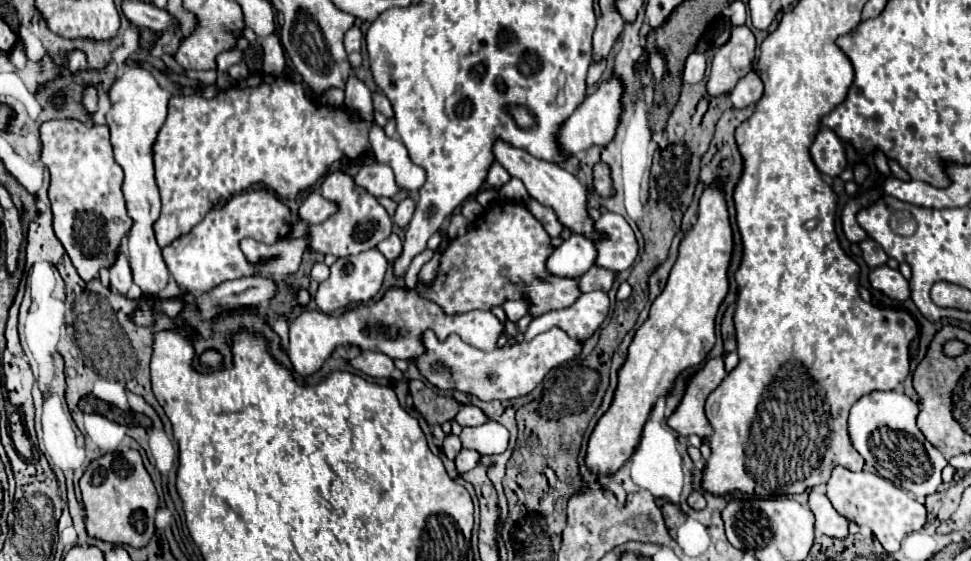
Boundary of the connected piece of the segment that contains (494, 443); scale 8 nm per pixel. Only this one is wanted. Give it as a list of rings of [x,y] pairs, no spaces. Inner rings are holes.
[[[488,419],[478,427],[464,427],[460,439],[464,449],[474,449],[480,455],[498,455],[508,447],[508,429]]]

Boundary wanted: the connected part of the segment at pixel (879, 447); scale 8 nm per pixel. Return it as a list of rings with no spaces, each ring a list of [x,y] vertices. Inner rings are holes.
[[[872,391],[854,403],[848,417],[848,435],[856,451],[878,475],[914,495],[930,495],[942,485],[942,469],[948,465],[944,455],[932,447],[916,427],[918,403],[902,391]]]

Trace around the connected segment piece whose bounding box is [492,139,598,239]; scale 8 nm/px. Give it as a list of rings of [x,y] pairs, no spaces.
[[[502,139],[494,141],[492,153],[494,153],[494,159],[500,161],[500,165],[512,177],[518,177],[524,183],[524,187],[528,189],[530,197],[534,197],[542,205],[550,205],[550,207],[556,209],[556,215],[558,215],[558,219],[562,221],[564,227],[570,227],[572,233],[584,233],[588,239],[596,239],[598,237],[594,233],[594,221],[586,213],[586,187],[574,175],[564,171],[558,163],[550,163],[550,161],[532,157],[528,151],[516,149],[516,147],[508,145]]]

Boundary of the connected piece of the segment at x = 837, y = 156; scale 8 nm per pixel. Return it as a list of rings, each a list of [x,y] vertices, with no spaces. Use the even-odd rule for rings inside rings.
[[[820,129],[816,135],[816,141],[810,147],[812,159],[820,173],[826,173],[830,177],[836,177],[846,167],[846,153],[840,137],[832,133],[832,129]]]

